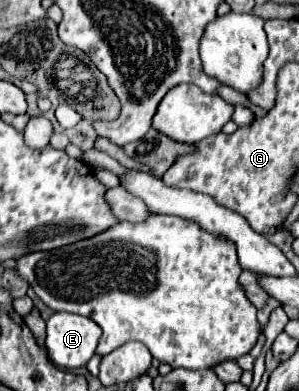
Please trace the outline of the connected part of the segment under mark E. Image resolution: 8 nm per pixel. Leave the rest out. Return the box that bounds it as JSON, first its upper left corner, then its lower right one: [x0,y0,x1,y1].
[45,311,101,369]

